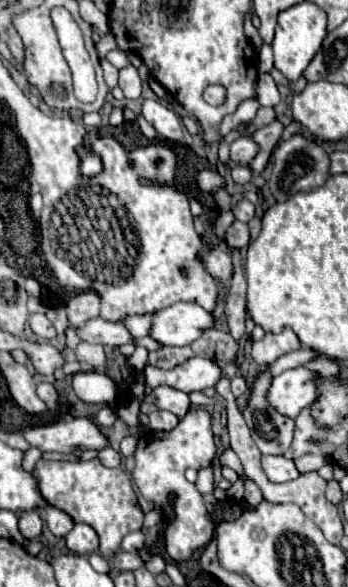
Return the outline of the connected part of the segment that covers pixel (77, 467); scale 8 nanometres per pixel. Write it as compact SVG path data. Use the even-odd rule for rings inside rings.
M98 457L84 463L40 459L32 475L48 505L66 511L74 519L74 523L86 523L98 533L100 553L106 559L116 555L116 549L120 549L126 533L138 531L142 527L144 513L138 507L138 499L128 473L122 469L104 467Z

